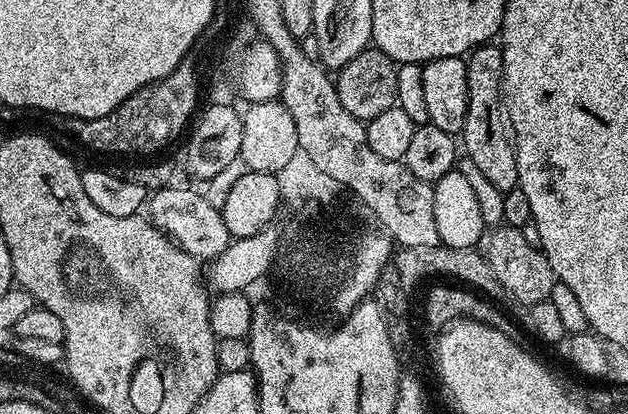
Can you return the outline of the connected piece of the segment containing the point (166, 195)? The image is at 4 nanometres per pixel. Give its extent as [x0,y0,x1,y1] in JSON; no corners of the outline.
[147,185,233,261]

